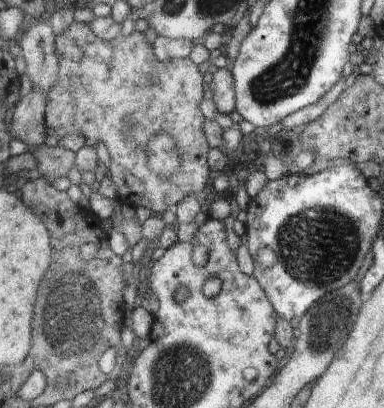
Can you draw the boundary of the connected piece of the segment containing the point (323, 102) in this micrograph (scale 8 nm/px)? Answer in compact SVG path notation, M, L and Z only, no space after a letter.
M341 77L334 87L327 91L317 103L299 110L297 113L289 115L283 119L284 128L292 129L295 127L305 127L309 123L318 119L330 106L333 106L336 100L341 96L341 93L347 88L346 79Z

